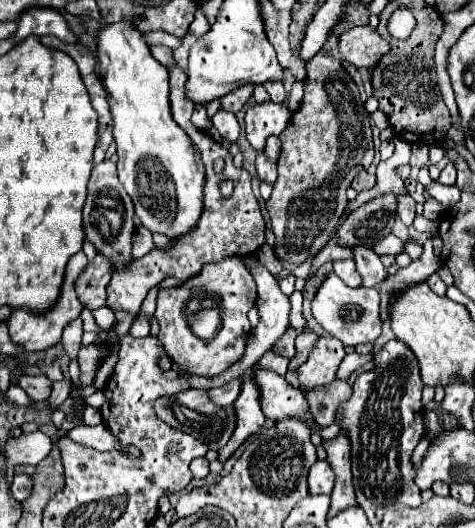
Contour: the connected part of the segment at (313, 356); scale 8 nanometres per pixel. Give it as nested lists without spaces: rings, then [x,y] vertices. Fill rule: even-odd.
[[[317,338],[307,362],[297,370],[301,388],[309,390],[333,382],[343,356],[345,352],[337,338]]]

